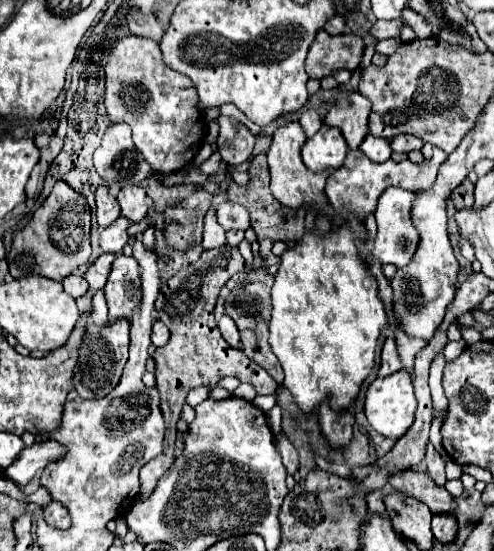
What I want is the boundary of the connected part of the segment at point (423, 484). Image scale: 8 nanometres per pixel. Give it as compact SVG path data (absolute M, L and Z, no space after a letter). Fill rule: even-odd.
M404 469L394 473L388 481L396 491L408 493L420 501L424 501L430 511L436 513L456 513L456 503L444 487L438 487L432 477L418 469Z

